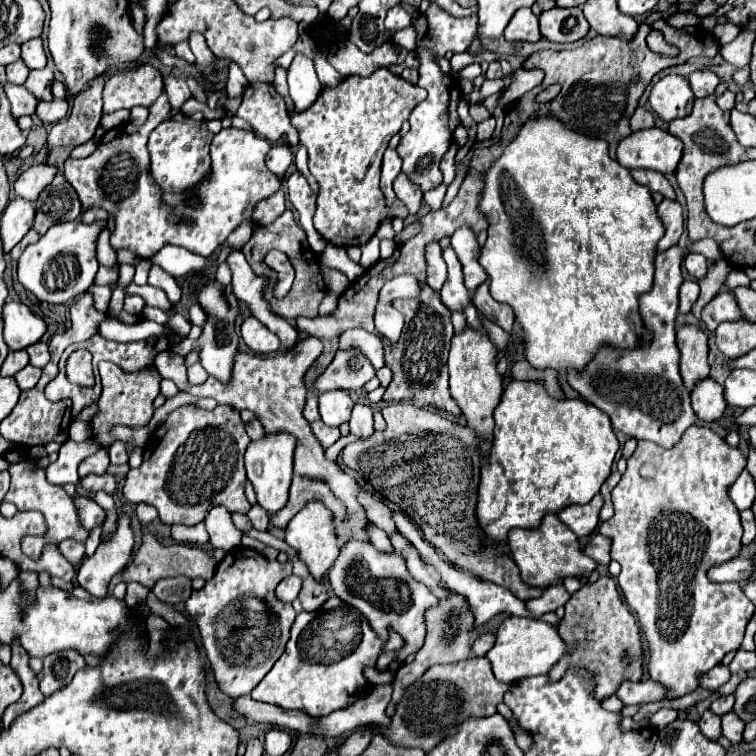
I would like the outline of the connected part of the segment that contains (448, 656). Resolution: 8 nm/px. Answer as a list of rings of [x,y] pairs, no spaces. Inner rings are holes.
[[[452,595],[450,599],[442,599],[438,607],[434,609],[428,609],[426,611],[426,643],[424,647],[416,653],[414,661],[410,663],[404,663],[398,673],[396,673],[396,679],[394,679],[394,695],[392,695],[392,701],[390,705],[386,707],[386,715],[392,717],[394,711],[396,711],[396,703],[400,703],[400,699],[404,697],[406,689],[410,685],[414,685],[420,675],[434,667],[434,665],[448,665],[448,663],[458,663],[458,661],[464,661],[468,655],[470,655],[470,637],[472,637],[472,623],[474,623],[474,615],[472,611],[466,607],[468,603],[464,601],[462,595]]]

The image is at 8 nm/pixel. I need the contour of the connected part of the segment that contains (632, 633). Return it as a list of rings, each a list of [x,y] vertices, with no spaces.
[[[600,577],[596,583],[584,585],[576,591],[566,603],[564,621],[558,627],[558,633],[566,643],[574,643],[574,651],[564,655],[552,669],[550,679],[560,679],[570,667],[584,667],[596,679],[596,697],[608,699],[614,695],[622,681],[640,681],[642,679],[642,639],[638,619],[630,613],[628,605],[620,599],[616,581],[612,577]]]

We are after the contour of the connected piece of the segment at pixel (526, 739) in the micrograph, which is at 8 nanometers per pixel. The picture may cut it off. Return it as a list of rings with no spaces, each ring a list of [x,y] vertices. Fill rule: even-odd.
[[[515,725],[512,730],[514,732],[517,745],[524,753],[526,753],[532,746],[532,738],[530,737],[530,734],[519,725]]]

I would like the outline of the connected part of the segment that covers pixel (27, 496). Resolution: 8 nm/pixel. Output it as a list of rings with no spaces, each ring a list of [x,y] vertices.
[[[18,461],[18,463],[12,463],[8,467],[10,475],[12,475],[12,483],[10,483],[10,491],[6,493],[4,501],[10,501],[18,507],[18,511],[30,511],[30,509],[36,509],[40,511],[44,517],[46,517],[46,525],[48,525],[48,535],[46,537],[24,537],[22,539],[22,551],[32,557],[32,559],[38,559],[40,553],[42,553],[42,547],[46,543],[62,543],[64,539],[76,539],[76,541],[86,541],[88,537],[88,531],[80,525],[78,521],[78,513],[76,513],[76,507],[72,503],[72,497],[64,491],[62,485],[52,485],[48,483],[46,479],[46,471],[42,467],[38,467],[36,461]]]

